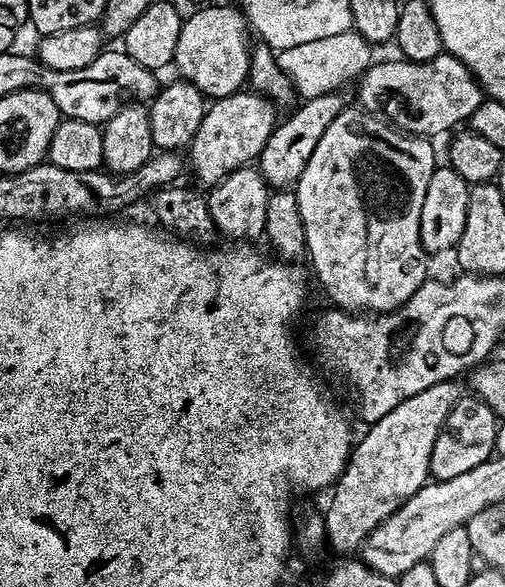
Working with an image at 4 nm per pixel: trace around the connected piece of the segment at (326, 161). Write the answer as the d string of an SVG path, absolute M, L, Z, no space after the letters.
M346 108L322 132L322 140L318 140L314 147L314 153L310 155L310 160L306 160L306 168L302 168L302 176L294 184L296 193L298 212L301 213L302 226L305 228L305 244L307 246L307 257L312 257L312 266L316 269L316 278L324 285L324 290L328 293L328 298L333 307L345 312L387 312L399 310L414 292L424 282L429 281L428 274L429 255L420 243L420 221L422 220L422 200L426 200L426 187L430 184L430 176L436 171L438 159L436 150L431 146L429 139L424 136L405 134L404 131L396 129L383 117L369 112L363 108Z

